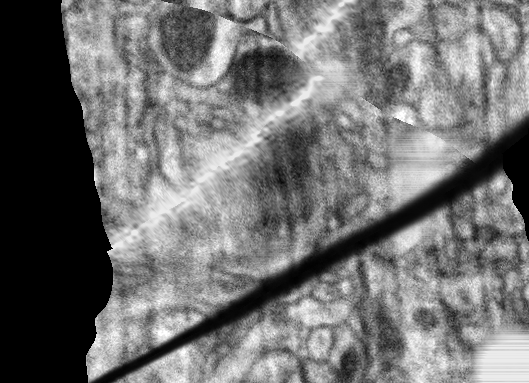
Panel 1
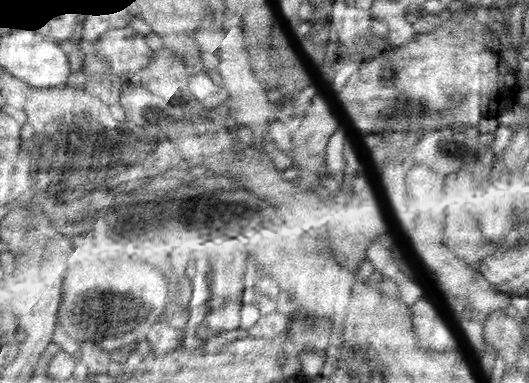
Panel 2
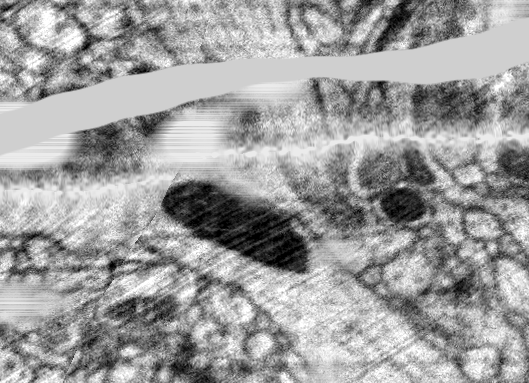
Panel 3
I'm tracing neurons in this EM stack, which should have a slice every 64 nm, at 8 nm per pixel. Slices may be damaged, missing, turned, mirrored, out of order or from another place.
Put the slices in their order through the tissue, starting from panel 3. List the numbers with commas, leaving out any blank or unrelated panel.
3, 2, 1

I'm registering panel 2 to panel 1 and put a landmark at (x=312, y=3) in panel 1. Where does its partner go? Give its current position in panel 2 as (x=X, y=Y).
(x=64, y=186)

